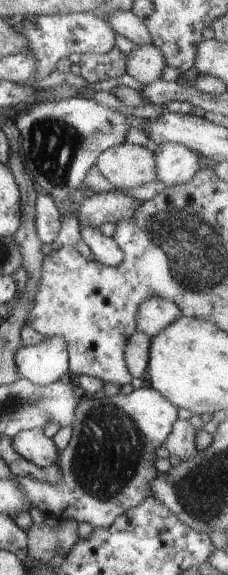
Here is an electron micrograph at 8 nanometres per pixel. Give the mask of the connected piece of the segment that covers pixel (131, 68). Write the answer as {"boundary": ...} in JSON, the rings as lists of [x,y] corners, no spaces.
{"boundary":[[[153,43],[138,45],[127,55],[126,73],[145,86],[161,79],[165,65],[164,54]]]}

